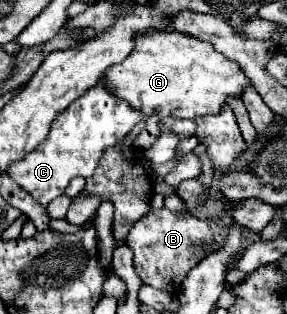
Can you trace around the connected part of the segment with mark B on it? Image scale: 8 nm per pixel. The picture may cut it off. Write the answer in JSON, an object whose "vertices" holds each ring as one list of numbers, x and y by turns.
{"vertices":[[165,207,149,211,127,235,127,245,135,253,135,273,141,277,141,281,173,295,181,291,181,283,187,273,207,255,207,251,201,253,201,247,207,243,213,243,213,231,209,223,191,217,191,213,173,213]]}

